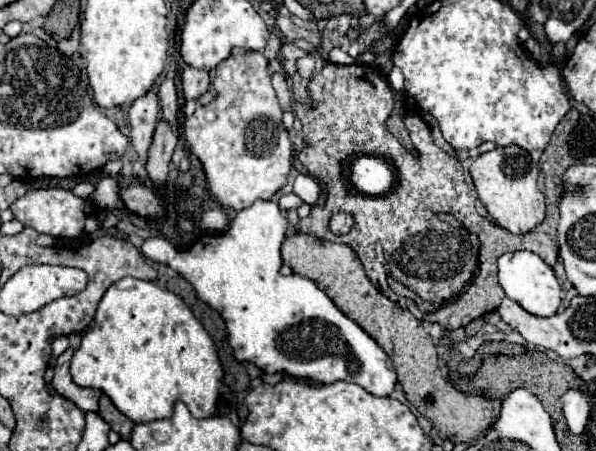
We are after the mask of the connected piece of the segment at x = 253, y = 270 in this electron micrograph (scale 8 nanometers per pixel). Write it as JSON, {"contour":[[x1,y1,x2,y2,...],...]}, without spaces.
{"contour":[[257,201,251,207,239,211,229,229,221,235,204,235,186,250,178,249,163,237,145,239,141,251,155,263,167,263,179,275,183,275,197,291,197,297,211,309,219,311,227,327,227,341,233,347,237,361,255,363,267,373,287,371,299,379,313,379,315,383,347,381,361,385,365,391,377,397,389,397,397,385,397,377,391,359,385,351,347,315,343,315,335,303,317,287,315,281,297,273,285,277,279,273,281,243,285,239,287,219,273,201]]}

